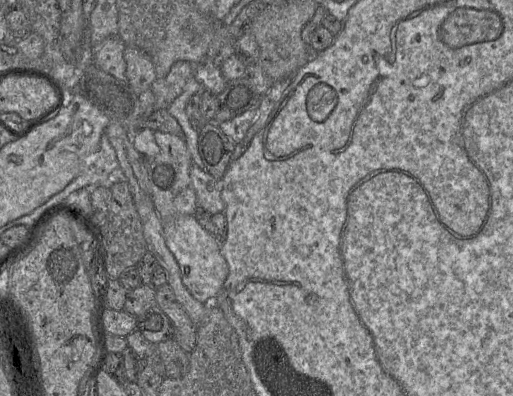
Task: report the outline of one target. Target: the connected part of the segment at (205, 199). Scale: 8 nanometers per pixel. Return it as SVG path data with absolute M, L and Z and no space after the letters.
M192 163L190 177L197 197L197 205L211 215L224 213L225 203L221 197L221 180L217 181L207 170Z

